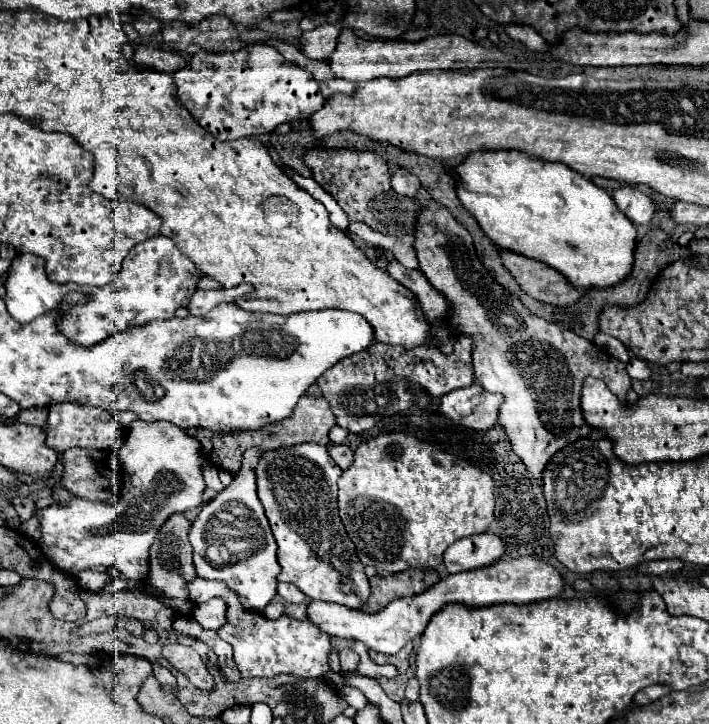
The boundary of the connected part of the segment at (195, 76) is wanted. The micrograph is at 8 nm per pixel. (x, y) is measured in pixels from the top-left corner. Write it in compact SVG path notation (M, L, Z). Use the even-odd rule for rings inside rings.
M246 44L236 52L198 52L172 76L178 98L192 118L220 140L270 134L284 122L306 120L324 104L312 74L284 60L268 44Z

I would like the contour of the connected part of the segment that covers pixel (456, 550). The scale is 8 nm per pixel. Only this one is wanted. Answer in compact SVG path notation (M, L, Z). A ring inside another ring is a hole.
M484 532L460 538L444 552L444 566L450 574L486 568L492 562L506 558L506 544L500 536Z

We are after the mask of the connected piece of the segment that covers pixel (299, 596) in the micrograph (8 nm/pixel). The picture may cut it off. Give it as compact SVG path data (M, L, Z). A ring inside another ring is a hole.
M278 584L278 596L286 602L306 602L306 596L292 584Z

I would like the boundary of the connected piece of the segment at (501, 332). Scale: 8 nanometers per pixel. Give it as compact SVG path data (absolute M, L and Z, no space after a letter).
M440 202L422 206L418 226L412 236L420 270L430 284L452 304L450 320L474 338L476 382L488 392L504 396L498 424L506 432L512 450L524 460L536 480L544 466L566 444L590 434L590 426L580 412L580 386L586 376L600 378L622 402L630 388L626 366L596 348L590 340L534 316L518 298L508 296L498 286L476 256L470 232Z

